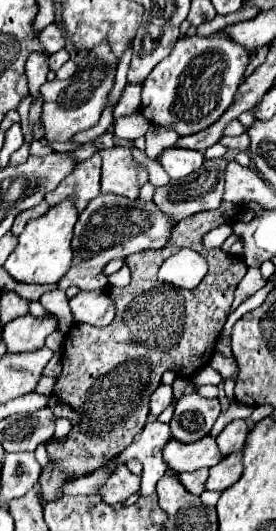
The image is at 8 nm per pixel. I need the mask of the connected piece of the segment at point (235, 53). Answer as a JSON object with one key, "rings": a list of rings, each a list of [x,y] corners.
{"rings":[[[213,32],[211,36],[183,36],[175,44],[173,52],[161,60],[151,74],[145,78],[141,86],[141,114],[157,126],[163,128],[173,128],[179,136],[189,136],[197,134],[211,124],[215,124],[223,112],[233,104],[237,88],[245,80],[245,68],[249,66],[249,52],[233,42],[229,36],[223,36],[221,32]]]}

